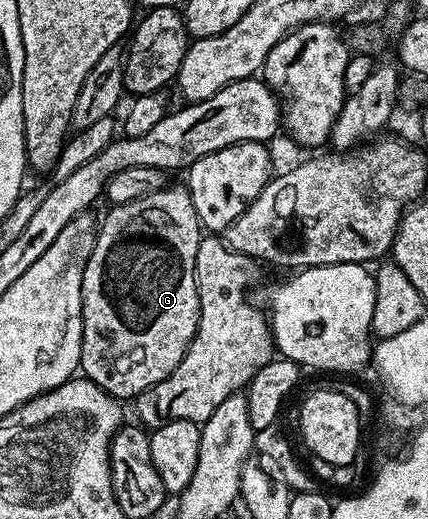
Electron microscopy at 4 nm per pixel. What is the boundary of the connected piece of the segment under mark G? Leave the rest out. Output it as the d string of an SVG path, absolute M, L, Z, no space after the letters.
M182 183L173 185L144 195L132 203L113 206L109 210L111 213L103 221L101 218L94 250L84 267L84 279L82 280L82 363L80 369L86 380L91 381L93 385L99 385L103 391L115 399L123 399L122 397L136 399L140 394L147 393L156 383L168 379L168 375L172 375L172 371L176 371L180 359L184 359L200 323L200 295L196 287L194 268L196 267L196 251L202 242L204 230L202 224L198 222L196 207L192 207L190 190Z

